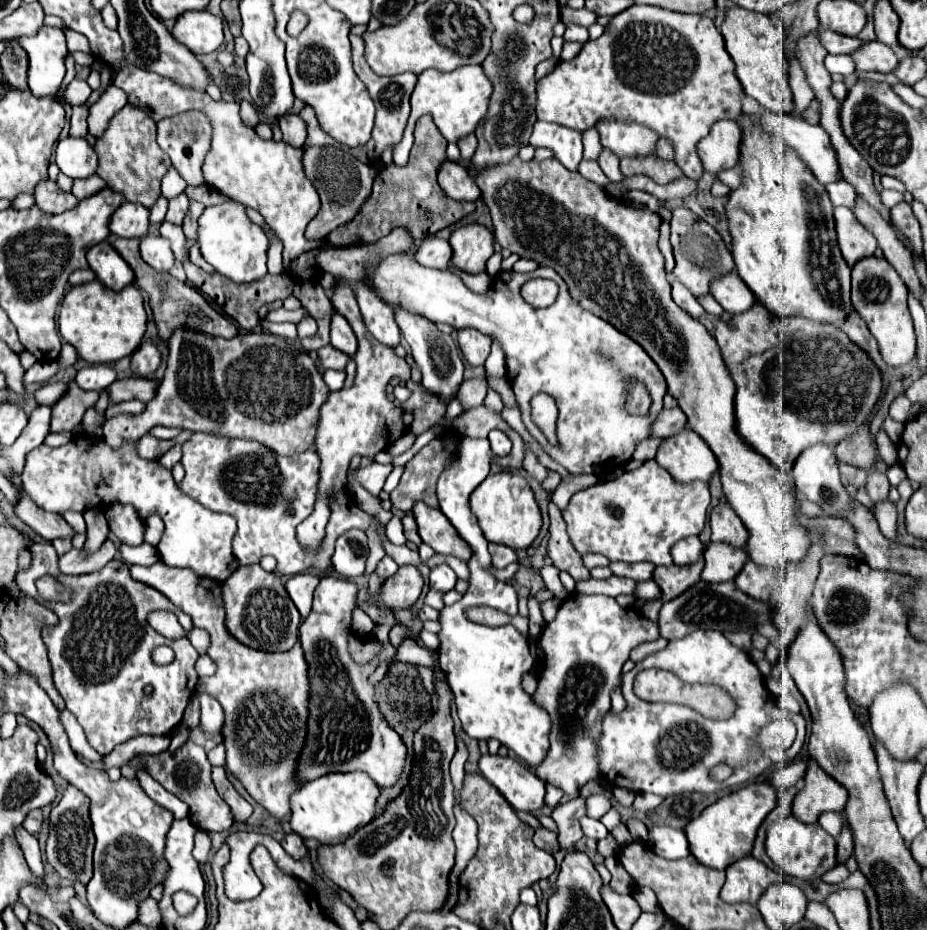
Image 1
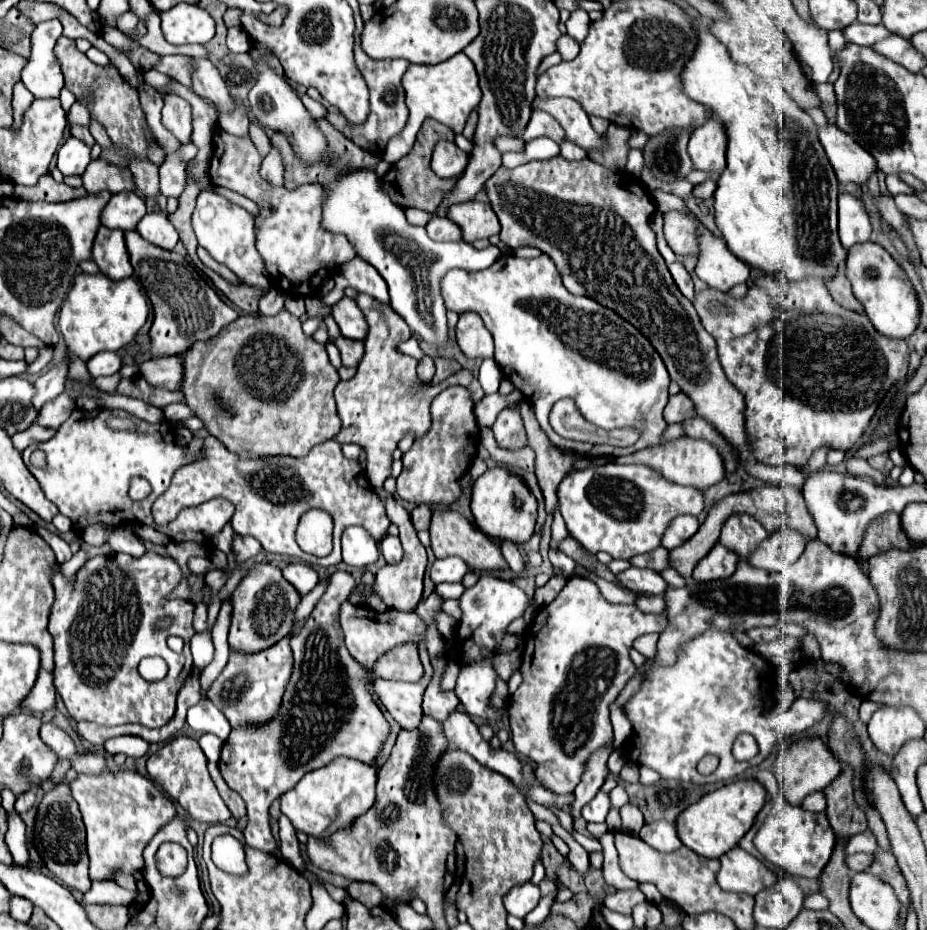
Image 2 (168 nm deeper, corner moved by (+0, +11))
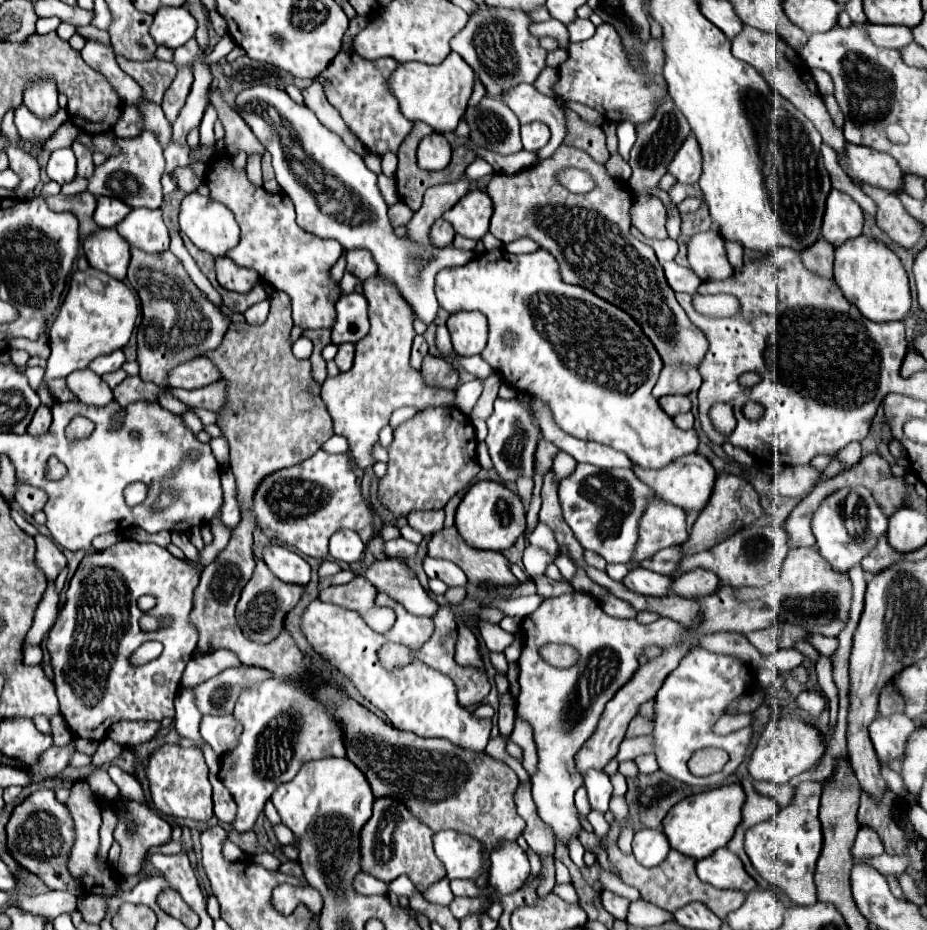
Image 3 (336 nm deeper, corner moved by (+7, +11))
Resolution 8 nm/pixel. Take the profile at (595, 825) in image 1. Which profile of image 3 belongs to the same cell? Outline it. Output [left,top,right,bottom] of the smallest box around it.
[584,769,612,813]

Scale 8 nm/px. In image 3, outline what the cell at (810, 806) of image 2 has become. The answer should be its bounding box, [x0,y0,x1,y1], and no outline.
[774,783,794,807]

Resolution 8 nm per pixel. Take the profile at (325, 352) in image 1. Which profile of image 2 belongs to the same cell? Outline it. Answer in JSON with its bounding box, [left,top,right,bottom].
[333,337,363,367]

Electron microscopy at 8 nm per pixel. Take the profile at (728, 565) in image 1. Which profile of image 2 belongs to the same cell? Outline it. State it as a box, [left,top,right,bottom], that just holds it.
[693,543,739,581]

